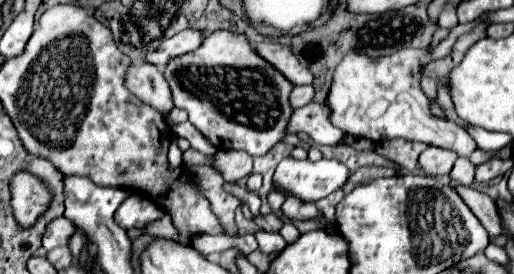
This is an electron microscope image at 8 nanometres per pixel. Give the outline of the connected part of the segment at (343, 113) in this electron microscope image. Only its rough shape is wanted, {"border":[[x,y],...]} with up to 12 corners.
{"border":[[437,46],[349,52],[327,104],[333,124],[373,142],[405,138],[469,156],[475,140],[431,114],[423,68]]}

